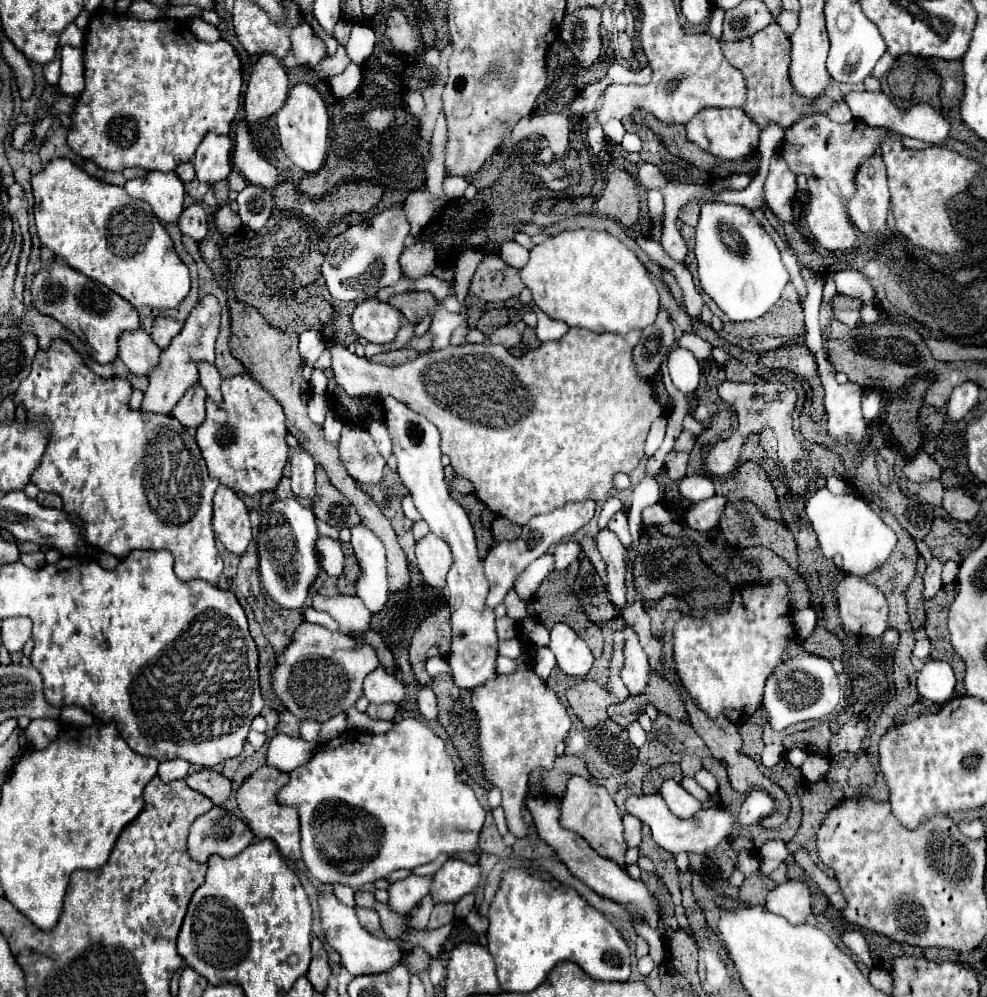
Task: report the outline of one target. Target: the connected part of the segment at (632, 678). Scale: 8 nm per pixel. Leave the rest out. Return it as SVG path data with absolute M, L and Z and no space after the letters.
M624 627L624 633L626 633L626 649L624 649L626 665L622 669L622 679L630 689L630 695L640 695L646 691L650 681L650 663L634 631L630 627Z

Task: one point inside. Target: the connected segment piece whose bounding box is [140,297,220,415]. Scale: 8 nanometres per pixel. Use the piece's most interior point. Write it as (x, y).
(176, 371)

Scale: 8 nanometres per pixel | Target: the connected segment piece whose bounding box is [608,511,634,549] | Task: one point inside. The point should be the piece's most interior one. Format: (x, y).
(618, 524)

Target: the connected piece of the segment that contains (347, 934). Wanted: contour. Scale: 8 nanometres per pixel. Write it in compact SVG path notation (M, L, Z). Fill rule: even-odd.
M318 889L318 905L320 905L320 921L322 921L322 931L324 931L324 939L330 947L334 947L340 957L342 957L342 965L350 971L350 975L370 975L370 973L382 973L382 971L390 971L390 967L394 967L396 963L400 963L402 959L402 949L398 945L398 941L394 939L376 939L372 937L356 919L354 907L344 905L342 901L338 901L332 891L324 891Z

